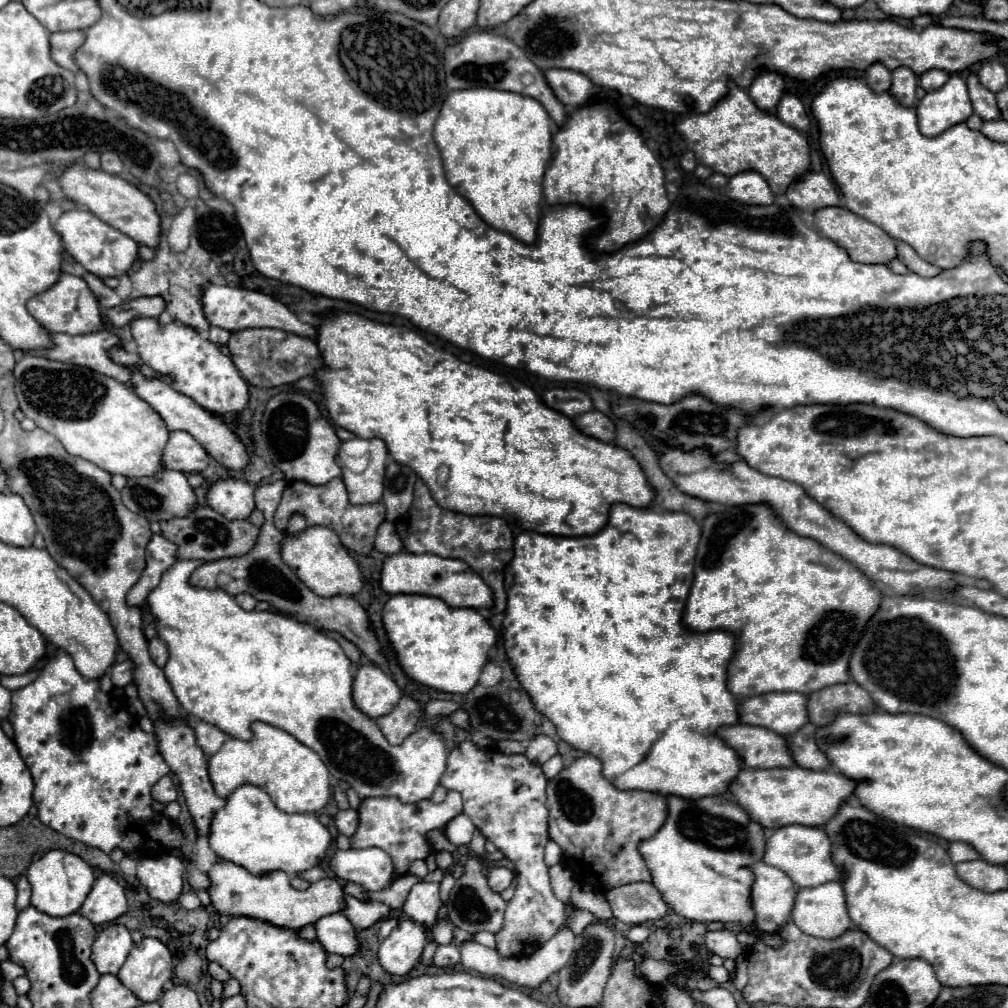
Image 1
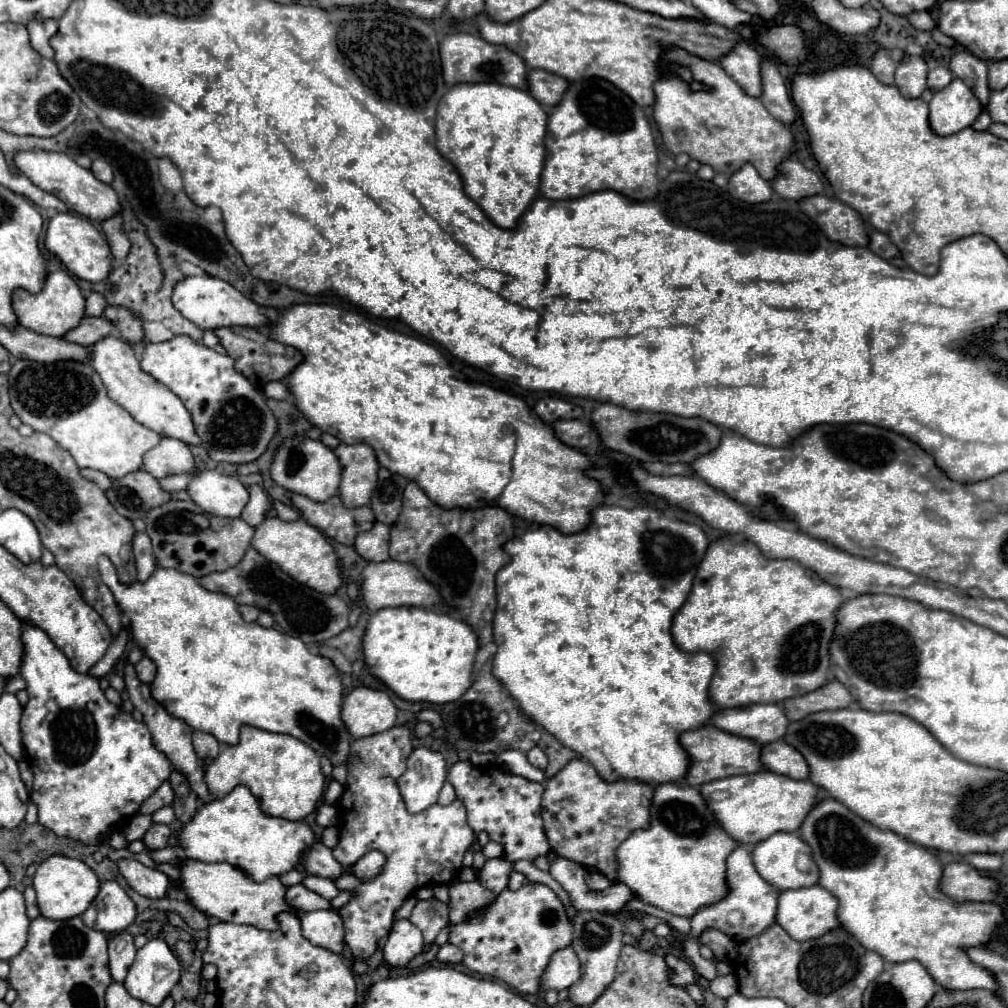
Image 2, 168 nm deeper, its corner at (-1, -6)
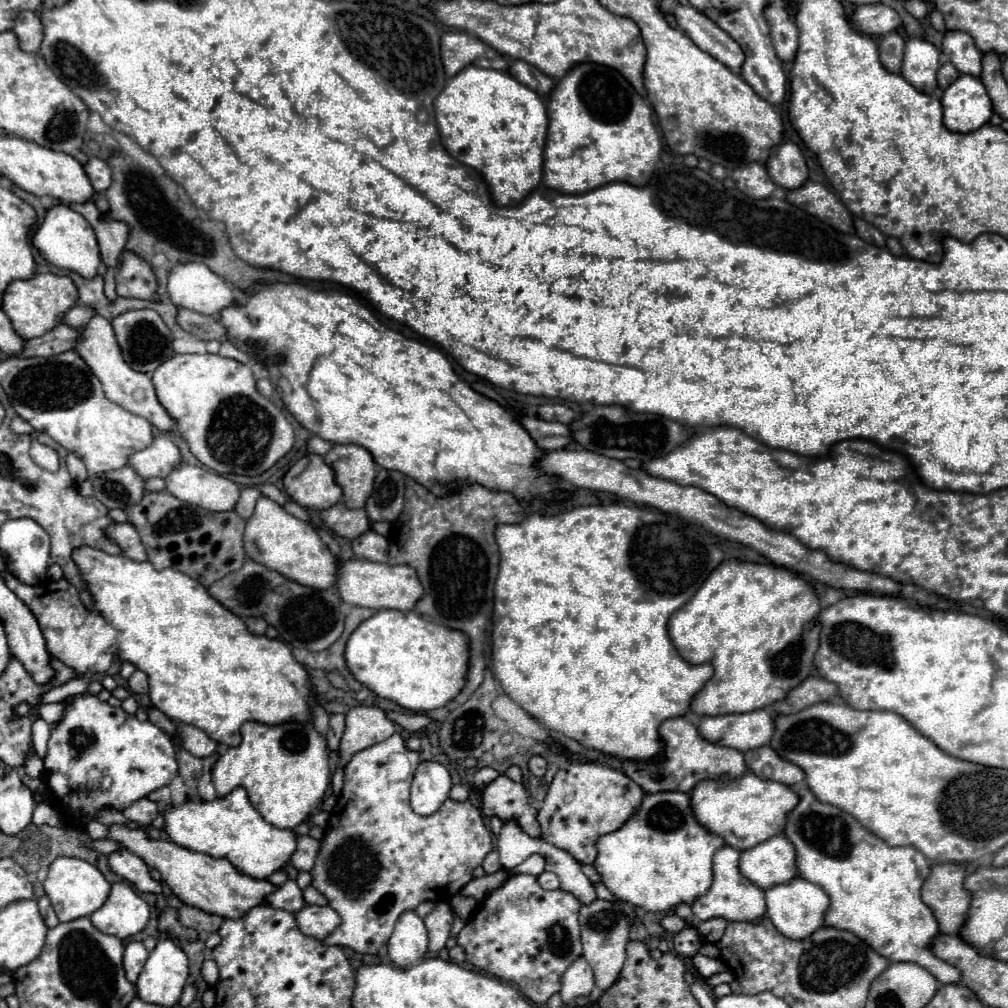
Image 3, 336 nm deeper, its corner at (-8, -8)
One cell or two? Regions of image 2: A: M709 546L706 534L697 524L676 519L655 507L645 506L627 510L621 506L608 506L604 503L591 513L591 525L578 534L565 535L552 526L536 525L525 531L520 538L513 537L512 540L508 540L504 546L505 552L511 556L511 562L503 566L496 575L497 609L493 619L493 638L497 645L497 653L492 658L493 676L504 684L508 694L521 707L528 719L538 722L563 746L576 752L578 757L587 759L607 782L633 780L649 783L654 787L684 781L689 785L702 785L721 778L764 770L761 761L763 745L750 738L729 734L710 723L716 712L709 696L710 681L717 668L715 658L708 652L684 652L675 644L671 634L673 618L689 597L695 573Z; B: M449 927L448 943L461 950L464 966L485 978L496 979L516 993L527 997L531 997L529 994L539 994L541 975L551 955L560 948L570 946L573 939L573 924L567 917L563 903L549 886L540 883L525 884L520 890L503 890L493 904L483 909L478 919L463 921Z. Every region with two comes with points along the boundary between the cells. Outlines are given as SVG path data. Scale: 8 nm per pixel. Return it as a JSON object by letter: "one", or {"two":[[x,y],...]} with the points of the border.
{"A":{"two":[[709,723],[685,731],[679,738],[689,755],[686,780]]},"B":"one"}

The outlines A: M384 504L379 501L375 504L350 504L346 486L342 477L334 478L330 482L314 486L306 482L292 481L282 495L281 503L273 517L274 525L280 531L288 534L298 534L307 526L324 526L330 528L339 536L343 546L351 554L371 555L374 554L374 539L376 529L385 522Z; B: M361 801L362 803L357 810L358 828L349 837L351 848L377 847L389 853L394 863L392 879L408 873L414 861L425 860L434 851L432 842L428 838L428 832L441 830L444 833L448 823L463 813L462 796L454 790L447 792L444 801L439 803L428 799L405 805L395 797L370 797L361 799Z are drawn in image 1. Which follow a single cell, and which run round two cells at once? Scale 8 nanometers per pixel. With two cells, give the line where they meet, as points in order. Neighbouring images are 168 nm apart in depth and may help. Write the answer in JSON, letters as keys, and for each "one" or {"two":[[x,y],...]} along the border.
{"A":{"two":[[307,525],[303,517],[298,512],[294,512],[288,518],[285,530]]},"B":"one"}

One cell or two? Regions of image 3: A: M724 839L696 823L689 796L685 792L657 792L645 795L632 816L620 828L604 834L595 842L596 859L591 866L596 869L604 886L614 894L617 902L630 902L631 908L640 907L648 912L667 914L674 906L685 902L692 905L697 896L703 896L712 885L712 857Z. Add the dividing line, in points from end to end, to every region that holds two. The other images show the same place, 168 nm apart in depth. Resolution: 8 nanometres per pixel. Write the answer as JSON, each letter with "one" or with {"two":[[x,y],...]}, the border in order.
{"A":"one"}

